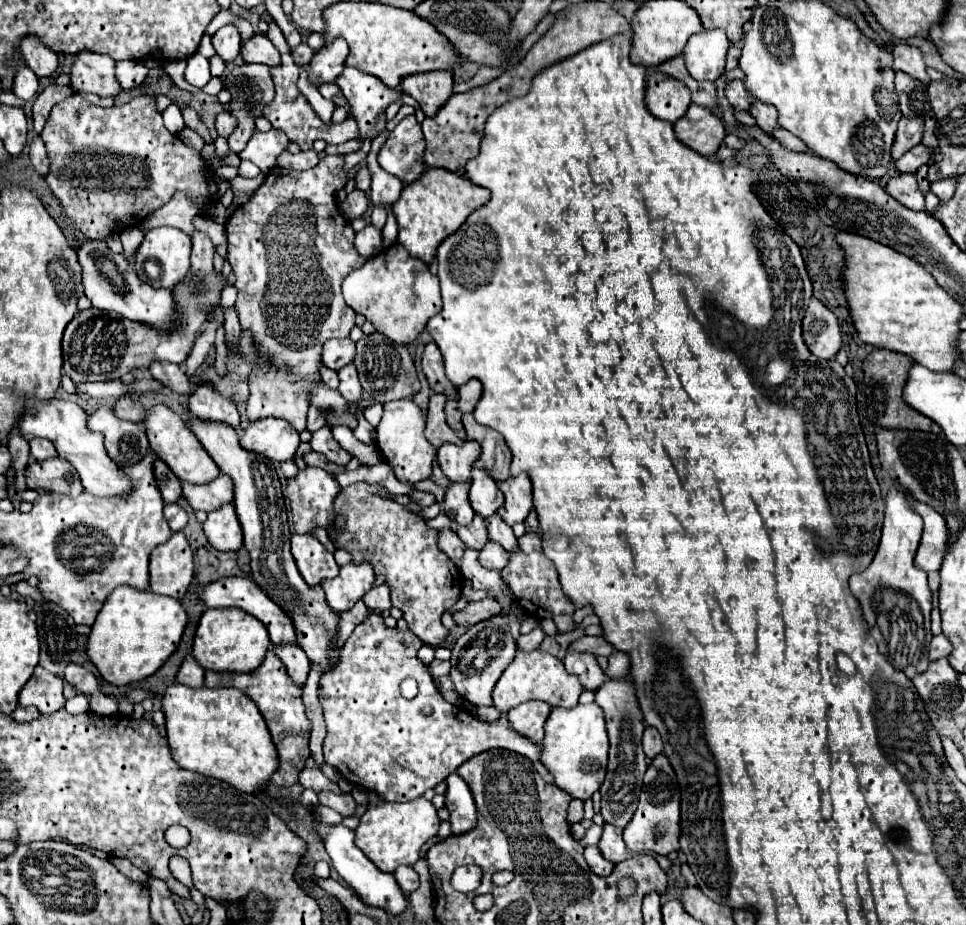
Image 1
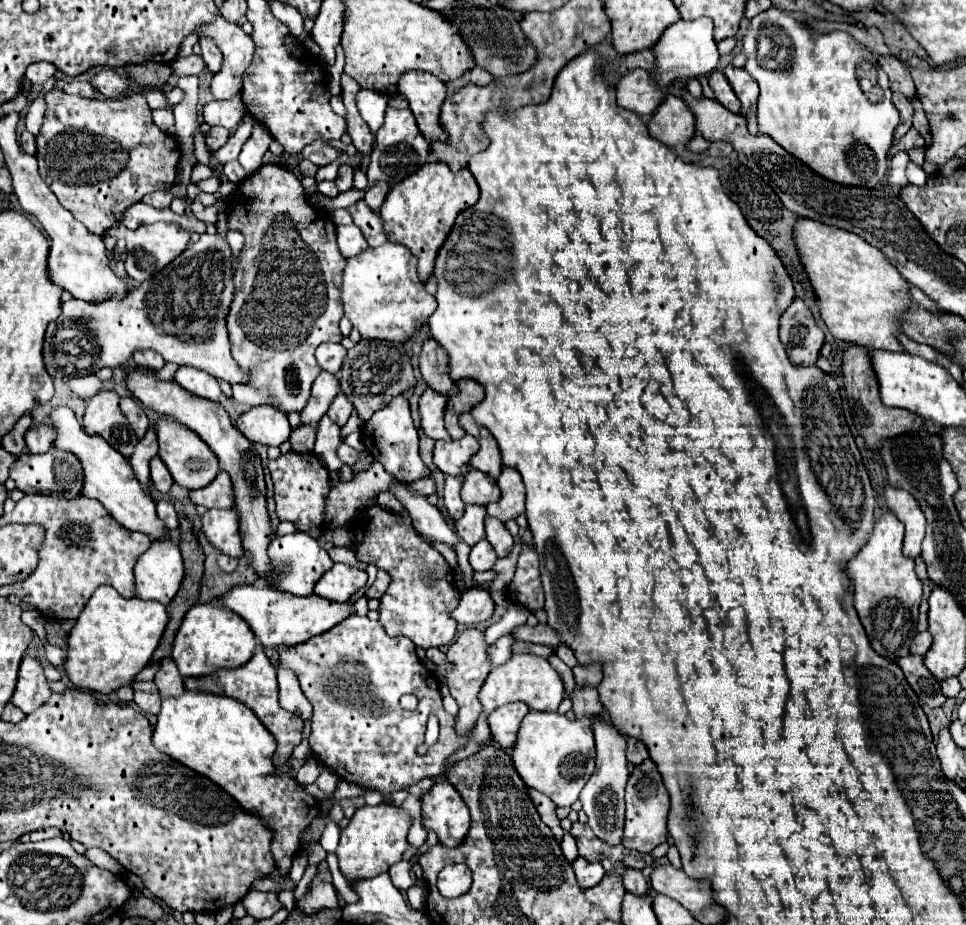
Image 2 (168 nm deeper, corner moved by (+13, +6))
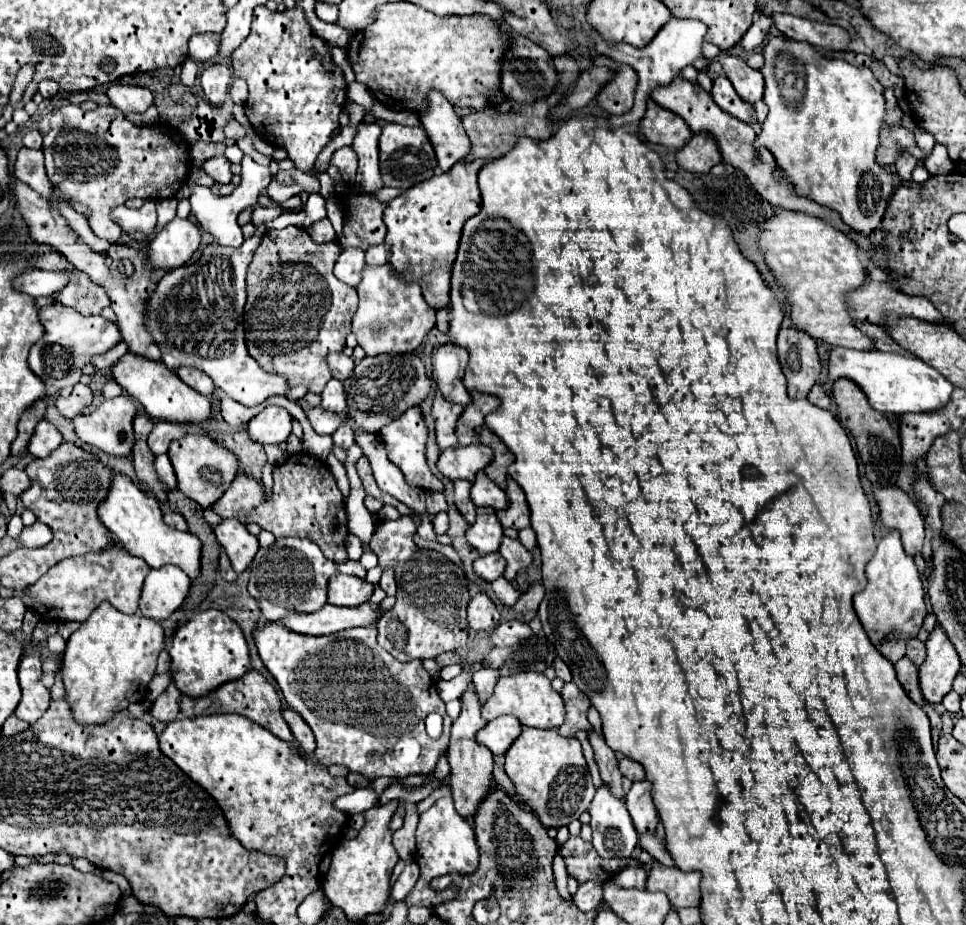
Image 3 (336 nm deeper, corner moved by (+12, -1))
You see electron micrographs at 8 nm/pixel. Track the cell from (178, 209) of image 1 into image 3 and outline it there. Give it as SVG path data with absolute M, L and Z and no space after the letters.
M112 85L106 95L114 103L114 107L120 109L122 113L128 113L128 111L144 113L154 103L154 97L152 97L152 93L146 87Z

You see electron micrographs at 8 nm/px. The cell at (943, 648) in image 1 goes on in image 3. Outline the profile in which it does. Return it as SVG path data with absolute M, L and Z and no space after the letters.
M910 639L908 645L906 645L906 657L912 659L912 663L916 667L922 665L924 659L926 659L926 647L924 647L924 643L918 641L918 639Z

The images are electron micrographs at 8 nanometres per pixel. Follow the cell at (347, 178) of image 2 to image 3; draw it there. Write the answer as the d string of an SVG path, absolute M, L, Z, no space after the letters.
M342 147L342 149L338 149L338 151L334 153L330 165L336 165L336 167L338 167L343 181L346 181L348 185L354 183L358 159L356 159L356 153L352 151L352 147Z

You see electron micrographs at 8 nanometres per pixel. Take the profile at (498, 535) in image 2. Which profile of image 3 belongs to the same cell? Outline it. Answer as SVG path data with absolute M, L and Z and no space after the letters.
M504 537L502 545L500 545L500 555L508 563L506 573L504 573L504 577L508 581L514 581L522 569L528 569L532 565L532 553L520 541L514 541L508 537Z

